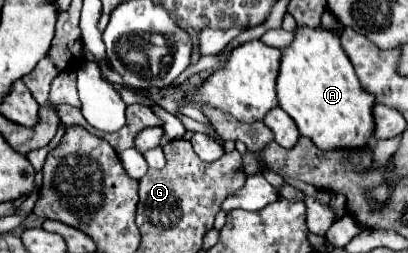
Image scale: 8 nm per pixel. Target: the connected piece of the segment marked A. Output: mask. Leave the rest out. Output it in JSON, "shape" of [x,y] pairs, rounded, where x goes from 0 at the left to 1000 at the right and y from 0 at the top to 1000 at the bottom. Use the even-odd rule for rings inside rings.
{"shape":[[[728,99],[718,123],[718,162],[689,194],[689,265],[684,265],[684,328],[679,328],[679,391],[684,423],[723,478],[733,526],[777,565],[782,589],[821,589],[821,581],[890,581],[909,557],[914,534],[914,455],[909,431],[919,415],[914,375],[885,352],[885,328],[870,296],[870,273],[831,170],[831,138],[797,107],[752,107]]]}

